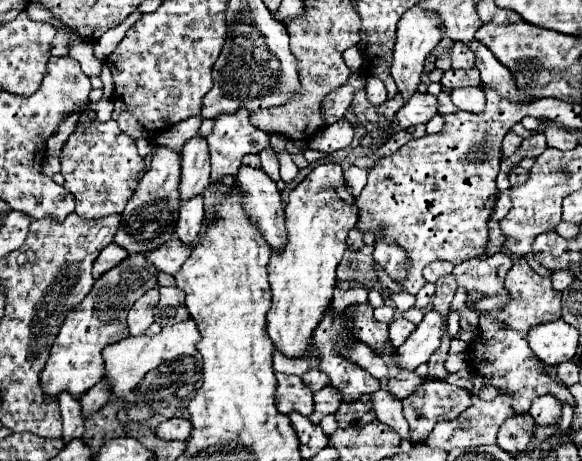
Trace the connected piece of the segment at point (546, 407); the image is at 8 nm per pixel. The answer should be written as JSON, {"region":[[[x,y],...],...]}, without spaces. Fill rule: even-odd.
{"region":[[[542,396],[542,398],[534,400],[530,414],[534,416],[538,426],[550,426],[550,424],[556,424],[558,418],[562,416],[562,406],[560,406],[560,402],[556,402],[556,398]]]}

